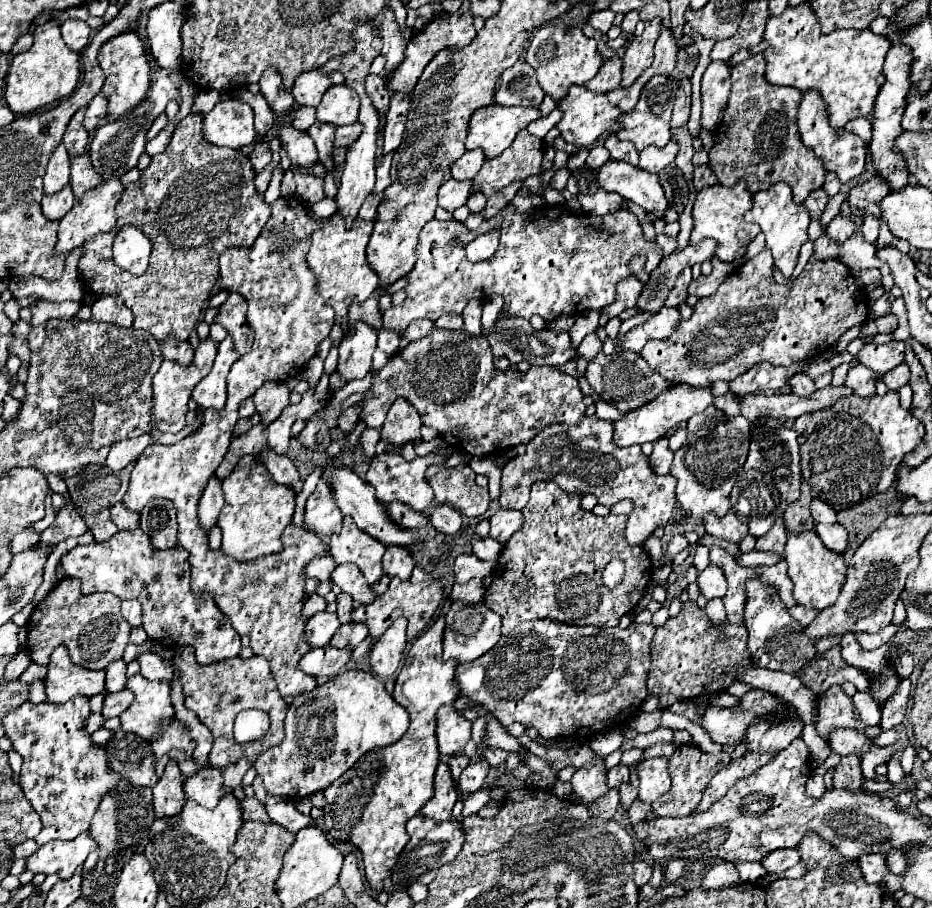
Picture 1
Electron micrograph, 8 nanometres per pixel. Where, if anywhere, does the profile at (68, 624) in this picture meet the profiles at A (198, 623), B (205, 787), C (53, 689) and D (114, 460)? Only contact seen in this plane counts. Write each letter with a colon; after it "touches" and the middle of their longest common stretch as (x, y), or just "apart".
A: touches (94, 592)
B: apart
C: touches (72, 660)
D: apart

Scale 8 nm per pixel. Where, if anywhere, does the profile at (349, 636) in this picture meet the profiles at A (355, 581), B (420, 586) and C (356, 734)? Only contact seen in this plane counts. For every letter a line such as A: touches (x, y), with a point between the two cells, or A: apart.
A: apart
B: touches (364, 623)
C: apart

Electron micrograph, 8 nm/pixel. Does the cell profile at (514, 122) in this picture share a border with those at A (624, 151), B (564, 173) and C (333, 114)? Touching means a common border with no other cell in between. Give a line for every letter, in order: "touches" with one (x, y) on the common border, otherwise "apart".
A: apart
B: apart
C: apart

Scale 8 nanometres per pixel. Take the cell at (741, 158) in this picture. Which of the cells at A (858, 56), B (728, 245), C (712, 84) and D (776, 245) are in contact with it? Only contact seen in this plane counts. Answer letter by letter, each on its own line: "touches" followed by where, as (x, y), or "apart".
A: touches (776, 84)
B: touches (736, 184)
C: touches (727, 100)
D: touches (777, 183)

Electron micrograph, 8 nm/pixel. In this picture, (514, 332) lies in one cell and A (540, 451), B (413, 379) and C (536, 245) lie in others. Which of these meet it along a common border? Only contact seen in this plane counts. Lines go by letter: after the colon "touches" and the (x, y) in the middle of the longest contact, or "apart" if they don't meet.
A: apart
B: touches (489, 346)
C: touches (515, 315)

